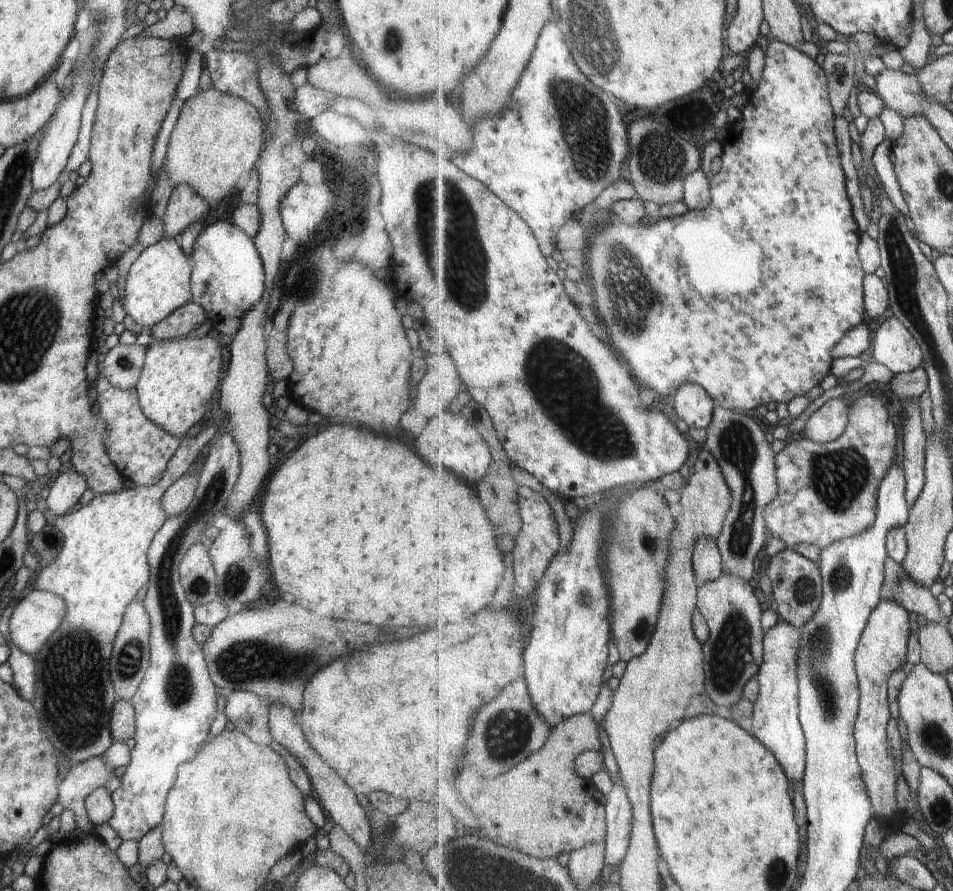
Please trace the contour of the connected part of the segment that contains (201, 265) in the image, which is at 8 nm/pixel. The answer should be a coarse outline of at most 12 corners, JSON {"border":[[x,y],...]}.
{"border":[[219,220],[190,254],[190,301],[211,324],[263,296],[253,240]]}

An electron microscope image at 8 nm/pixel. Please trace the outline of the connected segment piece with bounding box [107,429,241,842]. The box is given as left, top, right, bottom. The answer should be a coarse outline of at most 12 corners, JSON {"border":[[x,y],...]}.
{"border":[[226,429],[146,553],[148,666],[107,824],[138,842],[217,714],[179,584],[240,472]]}

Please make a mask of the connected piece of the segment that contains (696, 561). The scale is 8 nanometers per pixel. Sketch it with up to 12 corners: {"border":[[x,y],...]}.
{"border":[[699,538],[692,556],[700,584],[723,576],[716,540]]}

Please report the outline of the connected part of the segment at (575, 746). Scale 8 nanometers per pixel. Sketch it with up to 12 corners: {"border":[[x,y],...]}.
{"border":[[590,713],[497,778],[457,778],[493,842],[558,858],[607,836],[575,760],[603,751]]}

